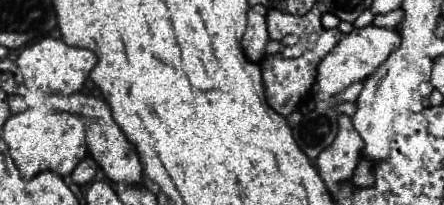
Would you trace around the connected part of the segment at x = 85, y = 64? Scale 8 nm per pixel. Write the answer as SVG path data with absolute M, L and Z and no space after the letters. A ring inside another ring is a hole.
M44 37L44 39L24 47L24 51L18 55L16 63L20 67L20 73L22 73L28 89L42 89L42 91L50 91L50 93L68 95L68 93L76 93L82 89L92 67L98 63L98 57L90 49L70 47L62 39Z

